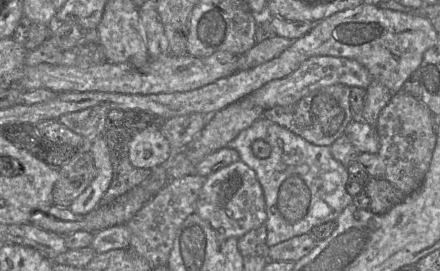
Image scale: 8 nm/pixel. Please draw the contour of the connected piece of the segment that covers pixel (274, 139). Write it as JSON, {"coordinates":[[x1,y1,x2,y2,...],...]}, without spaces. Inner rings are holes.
{"coordinates":[[267,118,256,120,226,147,235,149,240,160,255,171,263,189,268,247,310,233,313,227,336,220,353,203,353,197,346,191,349,180,347,167,333,158,330,146,314,145],[258,139,270,145,268,158,260,159,253,154,252,143]]}

